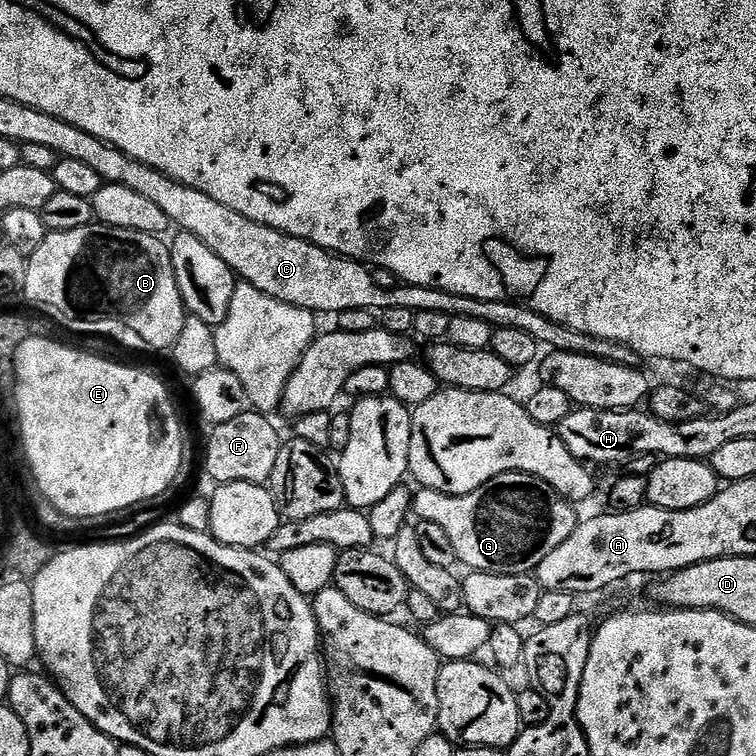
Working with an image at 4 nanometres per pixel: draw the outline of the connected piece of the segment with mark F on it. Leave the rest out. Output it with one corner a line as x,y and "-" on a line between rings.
245,410
236,418
222,422
211,429
212,437
208,440
208,449
204,452
204,468
216,484
230,482
250,482
267,485
278,463
278,454
282,437
271,424
267,415
255,410

